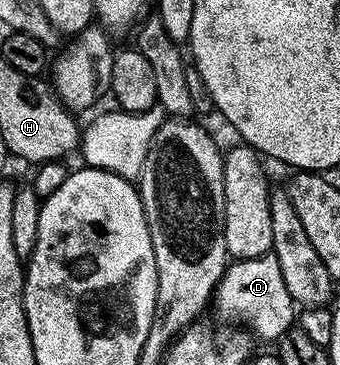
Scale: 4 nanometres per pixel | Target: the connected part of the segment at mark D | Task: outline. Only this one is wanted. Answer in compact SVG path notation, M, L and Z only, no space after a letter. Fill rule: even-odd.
M270 253L254 259L238 259L225 268L225 275L217 283L215 307L229 323L250 327L261 339L280 340L295 323L295 302L284 285L283 271L275 255Z

